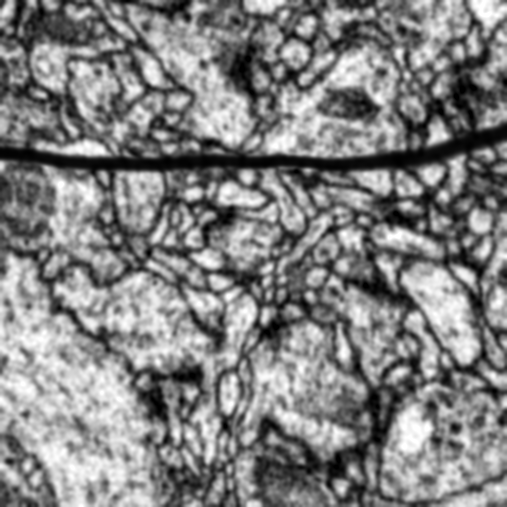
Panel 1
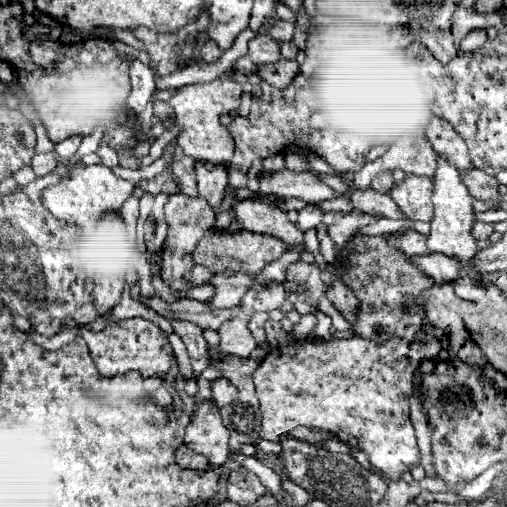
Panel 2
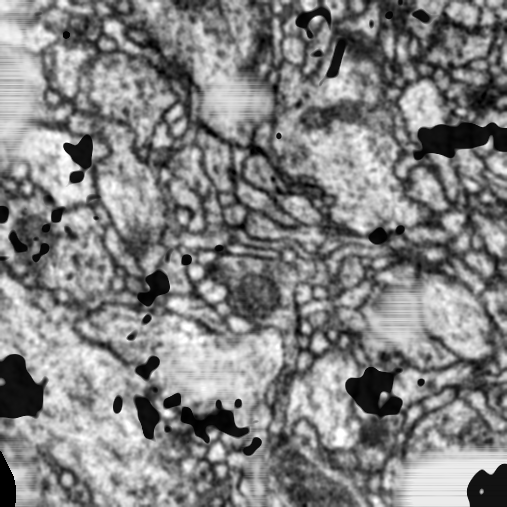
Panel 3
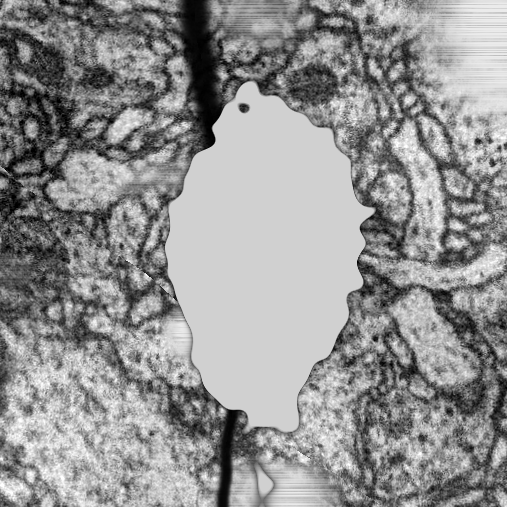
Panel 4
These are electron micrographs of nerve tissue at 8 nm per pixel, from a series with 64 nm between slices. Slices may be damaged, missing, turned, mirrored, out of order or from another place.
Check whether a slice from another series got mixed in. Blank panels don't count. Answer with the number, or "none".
none

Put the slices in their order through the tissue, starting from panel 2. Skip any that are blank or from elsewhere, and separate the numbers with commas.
2, 4, 1, 3

